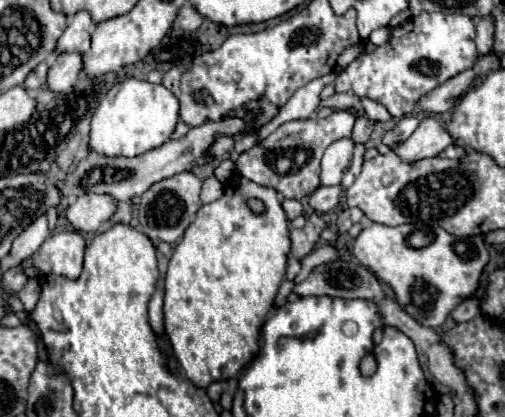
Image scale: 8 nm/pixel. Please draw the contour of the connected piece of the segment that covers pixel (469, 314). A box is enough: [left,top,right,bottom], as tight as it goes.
[450,296,480,324]

